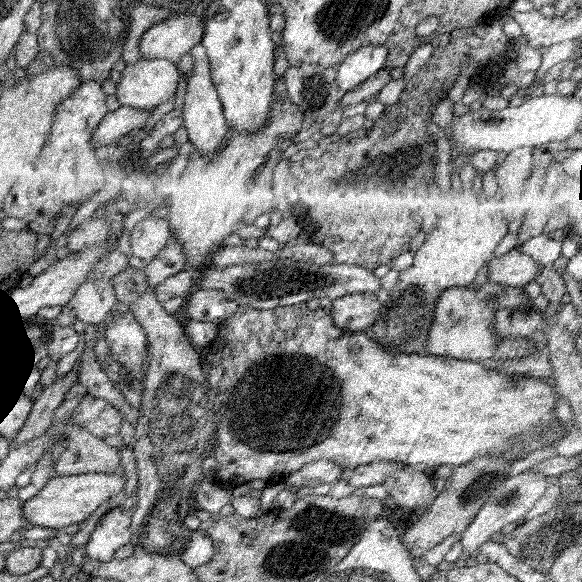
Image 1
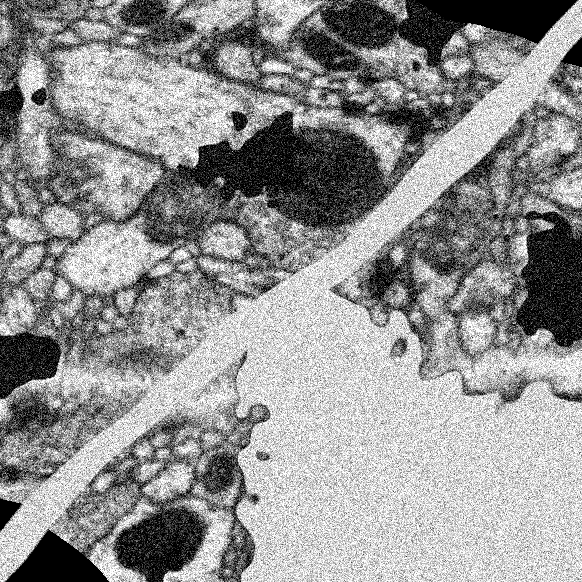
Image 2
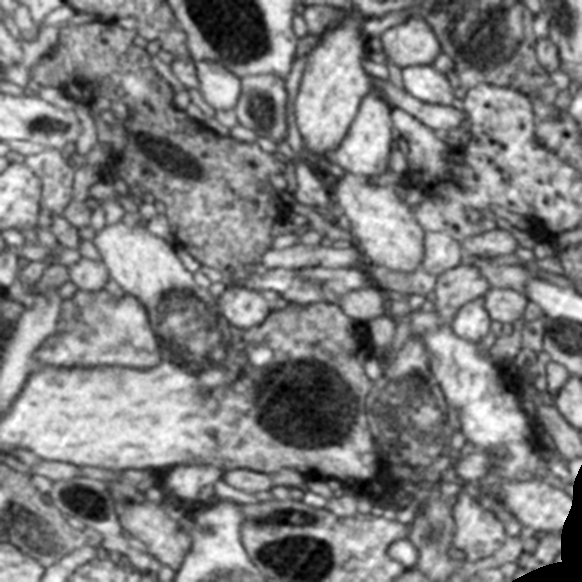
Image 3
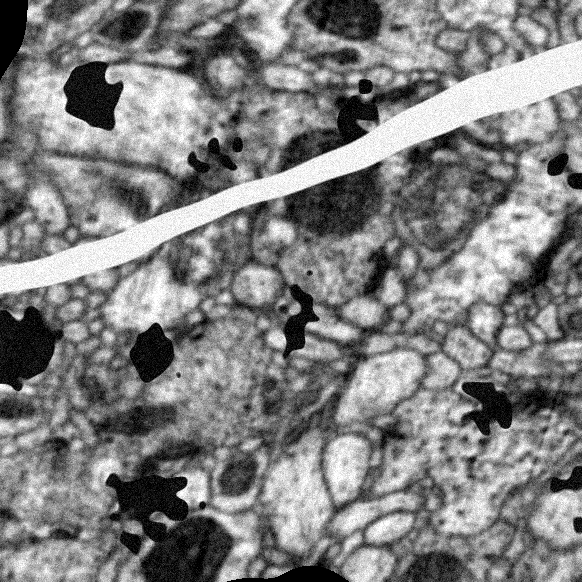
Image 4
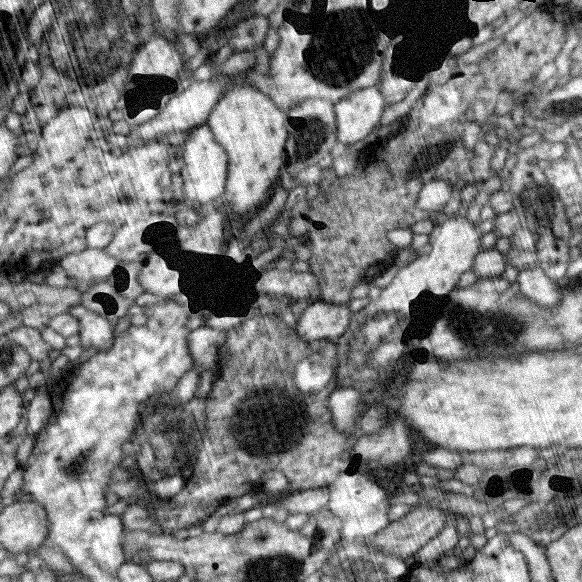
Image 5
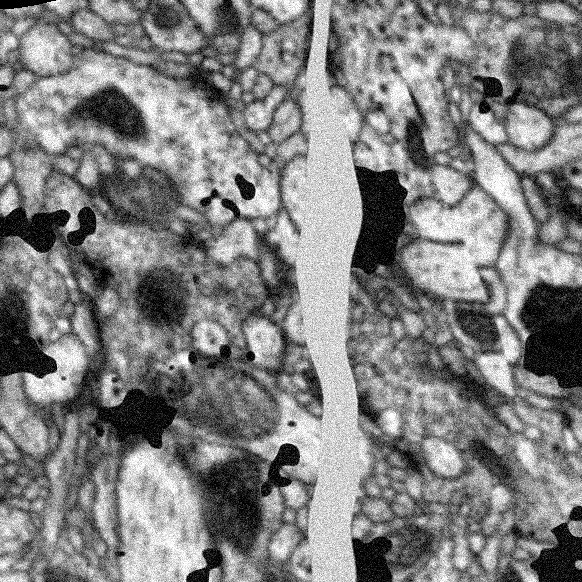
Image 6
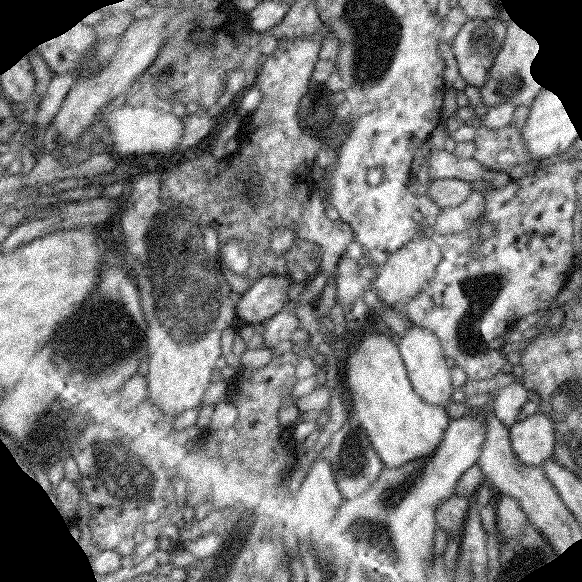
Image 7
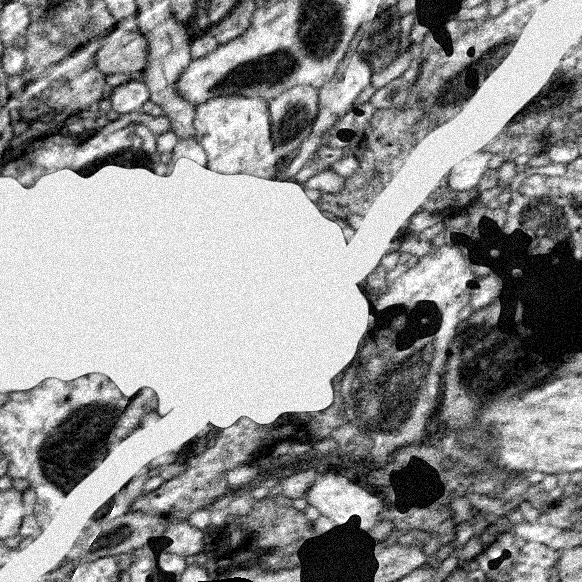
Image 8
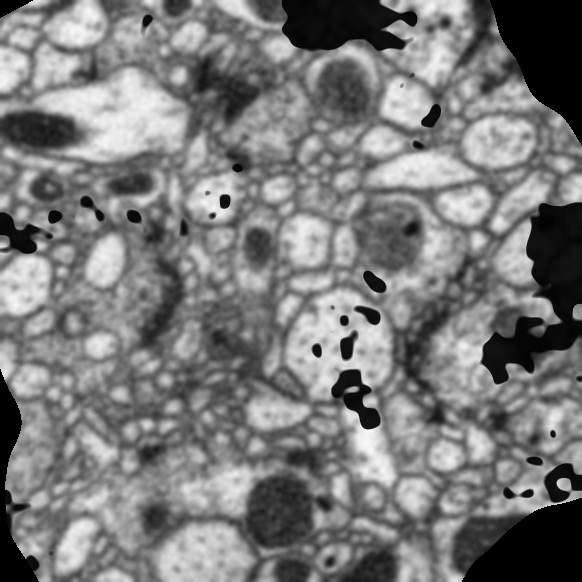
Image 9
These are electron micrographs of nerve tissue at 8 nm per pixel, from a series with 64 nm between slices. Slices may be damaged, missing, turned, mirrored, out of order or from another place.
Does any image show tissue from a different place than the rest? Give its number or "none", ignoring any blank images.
9

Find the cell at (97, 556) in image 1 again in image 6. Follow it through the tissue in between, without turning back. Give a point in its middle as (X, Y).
(175, 123)

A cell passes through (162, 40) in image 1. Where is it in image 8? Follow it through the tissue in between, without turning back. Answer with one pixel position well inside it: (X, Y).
(127, 52)

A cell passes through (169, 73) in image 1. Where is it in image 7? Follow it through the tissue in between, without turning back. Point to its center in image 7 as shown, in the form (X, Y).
(506, 404)

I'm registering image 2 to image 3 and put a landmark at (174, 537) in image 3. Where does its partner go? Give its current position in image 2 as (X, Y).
(242, 8)

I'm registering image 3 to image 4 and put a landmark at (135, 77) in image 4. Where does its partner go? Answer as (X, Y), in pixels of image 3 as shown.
(105, 455)

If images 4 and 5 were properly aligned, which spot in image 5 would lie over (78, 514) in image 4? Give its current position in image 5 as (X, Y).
(457, 60)

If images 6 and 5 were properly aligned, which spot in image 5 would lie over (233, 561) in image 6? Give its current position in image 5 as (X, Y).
(547, 336)

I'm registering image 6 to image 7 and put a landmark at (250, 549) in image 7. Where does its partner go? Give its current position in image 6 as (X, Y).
(518, 468)

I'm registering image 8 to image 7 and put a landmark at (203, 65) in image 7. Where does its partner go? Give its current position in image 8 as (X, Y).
(265, 531)

